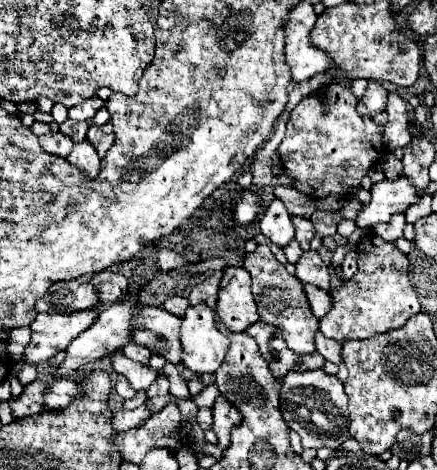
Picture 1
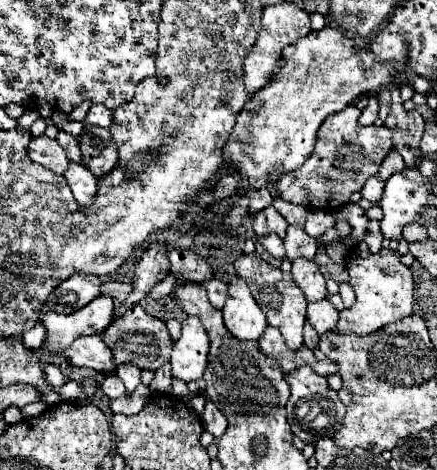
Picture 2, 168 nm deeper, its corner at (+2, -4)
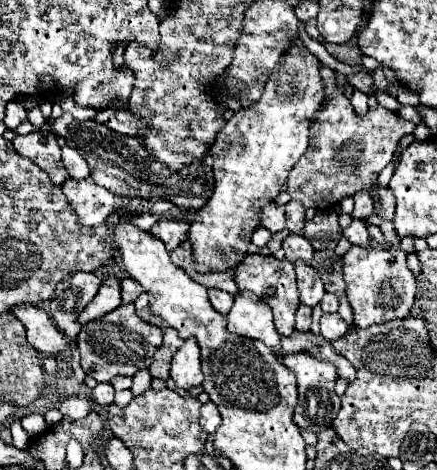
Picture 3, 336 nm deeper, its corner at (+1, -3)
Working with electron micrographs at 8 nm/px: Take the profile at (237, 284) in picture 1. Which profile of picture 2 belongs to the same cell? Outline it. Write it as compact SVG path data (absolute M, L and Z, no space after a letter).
M235 278L229 284L229 296L223 308L223 318L227 330L237 340L259 340L269 326L267 316L249 292L243 278Z

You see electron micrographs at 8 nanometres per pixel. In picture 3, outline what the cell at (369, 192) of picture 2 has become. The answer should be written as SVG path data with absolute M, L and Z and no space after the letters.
M358 191L354 195L354 211L352 211L352 217L354 219L364 219L368 217L370 213L374 211L374 205L372 205L372 197L368 191Z

